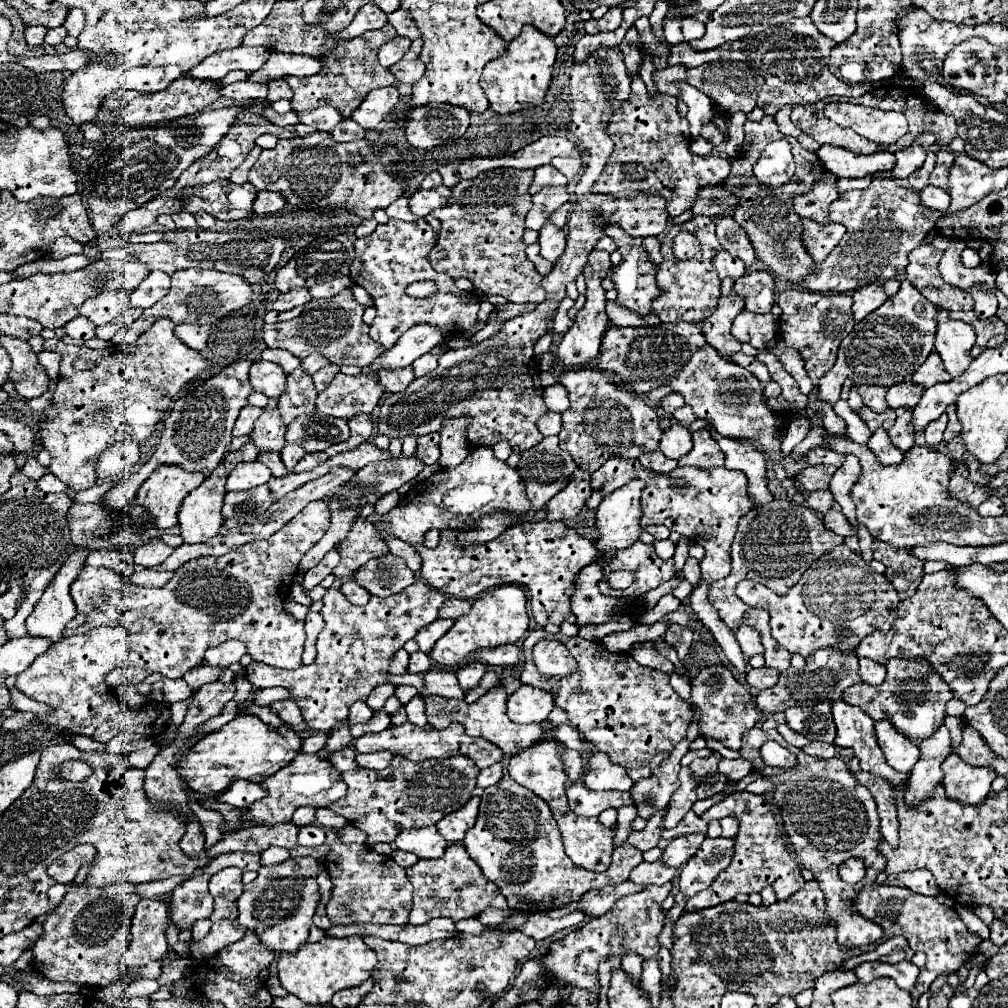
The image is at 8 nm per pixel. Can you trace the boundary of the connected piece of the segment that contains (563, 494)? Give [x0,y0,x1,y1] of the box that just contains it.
[547,467,593,521]

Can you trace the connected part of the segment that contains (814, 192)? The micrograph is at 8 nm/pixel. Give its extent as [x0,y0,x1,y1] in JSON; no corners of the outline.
[793,173,837,223]

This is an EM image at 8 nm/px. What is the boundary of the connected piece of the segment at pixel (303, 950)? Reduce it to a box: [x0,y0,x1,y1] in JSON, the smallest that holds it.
[277,937,377,1003]

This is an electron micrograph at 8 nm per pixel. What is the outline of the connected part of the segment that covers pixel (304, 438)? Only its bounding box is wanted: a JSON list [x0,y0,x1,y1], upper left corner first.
[285,411,349,453]

